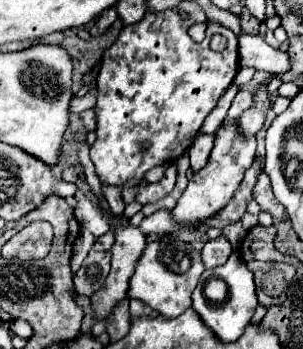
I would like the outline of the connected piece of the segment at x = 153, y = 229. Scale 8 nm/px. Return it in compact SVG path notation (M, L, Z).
M159 210L151 216L147 216L143 222L141 222L141 232L145 236L149 234L167 234L167 232L177 232L177 230L185 230L183 226L175 224L173 218L171 218L171 212L169 210Z

